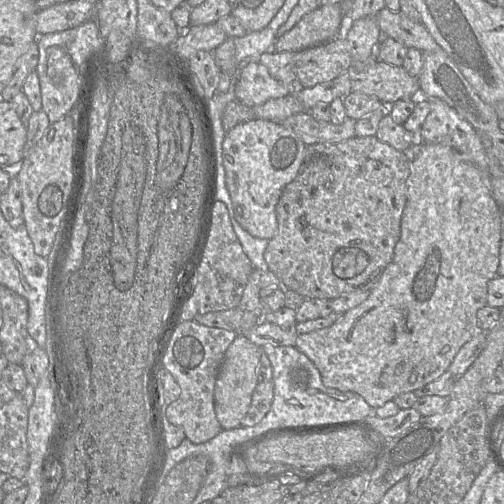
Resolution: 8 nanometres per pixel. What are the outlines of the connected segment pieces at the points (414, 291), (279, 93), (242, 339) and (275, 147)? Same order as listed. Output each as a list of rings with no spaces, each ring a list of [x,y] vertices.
[[[423,143],[412,150],[411,171],[407,180],[406,204],[401,219],[401,234],[394,248],[391,262],[370,290],[370,294],[356,307],[340,315],[340,319],[329,327],[299,334],[295,347],[304,353],[318,368],[323,384],[340,391],[359,394],[372,408],[382,407],[399,394],[413,392],[437,380],[448,370],[460,348],[478,331],[477,312],[487,305],[488,282],[498,276],[500,260],[501,211],[491,193],[490,176],[474,164],[464,160],[457,151],[445,144]]]
[[[259,61],[246,65],[239,73],[235,84],[235,99],[246,106],[257,106],[270,99],[281,98],[292,88],[274,79]]]
[[[237,335],[225,352],[214,390],[215,413],[222,429],[231,430],[241,426],[248,413],[252,396],[258,384],[258,365],[262,347],[251,342],[245,335]]]
[[[266,119],[249,120],[226,132],[222,143],[226,187],[235,219],[251,236],[270,240],[276,234],[277,202],[284,187],[298,174],[306,146],[292,130]]]

